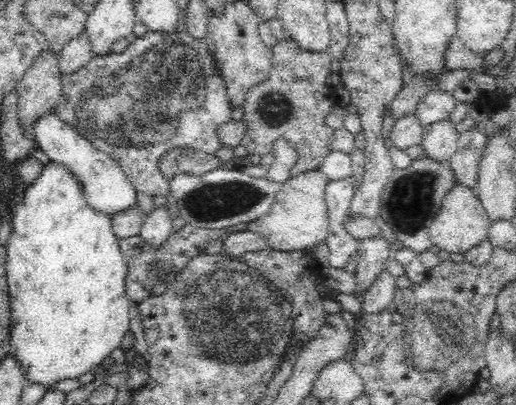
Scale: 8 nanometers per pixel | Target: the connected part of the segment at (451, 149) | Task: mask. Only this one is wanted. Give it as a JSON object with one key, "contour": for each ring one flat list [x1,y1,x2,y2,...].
{"contour":[[449,117,423,126,422,149,425,157,448,164,457,150,459,133]]}

